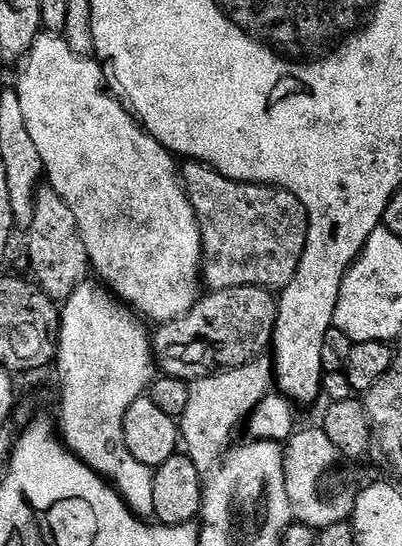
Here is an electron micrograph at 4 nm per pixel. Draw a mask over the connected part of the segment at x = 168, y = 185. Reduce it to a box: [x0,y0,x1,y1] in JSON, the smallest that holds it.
[16,31,202,326]

